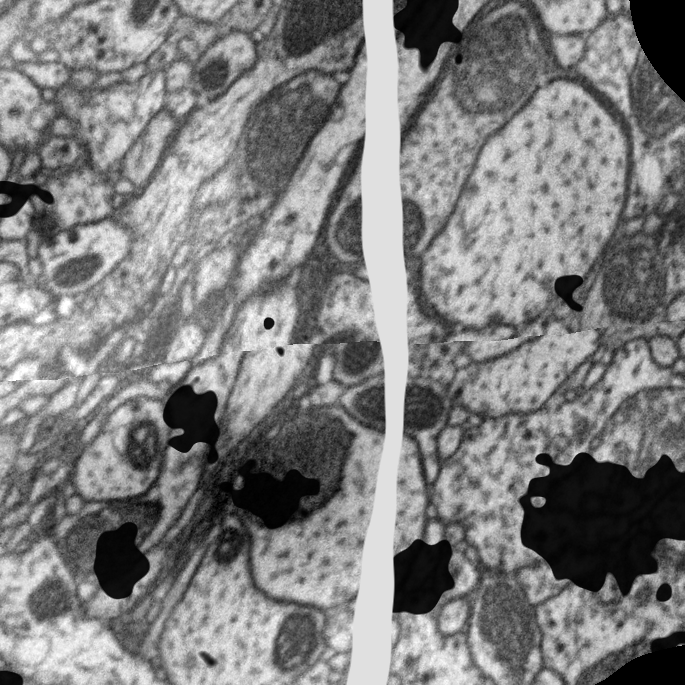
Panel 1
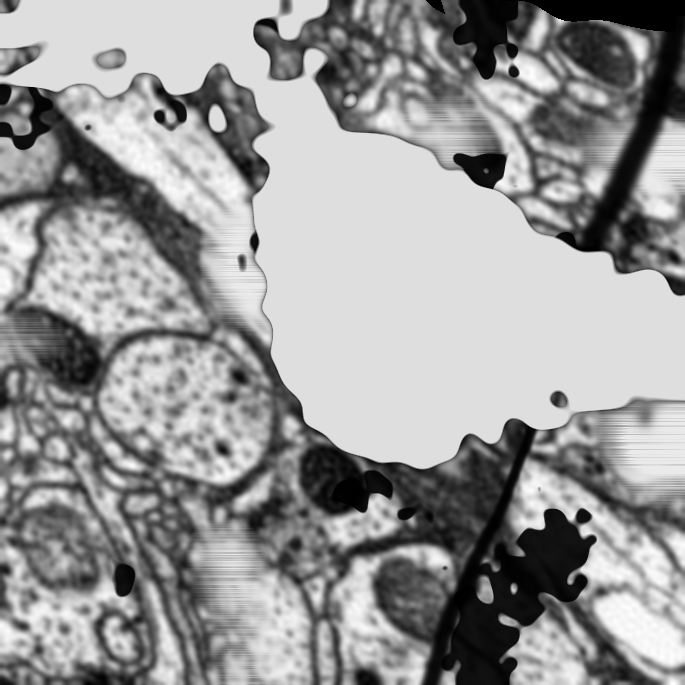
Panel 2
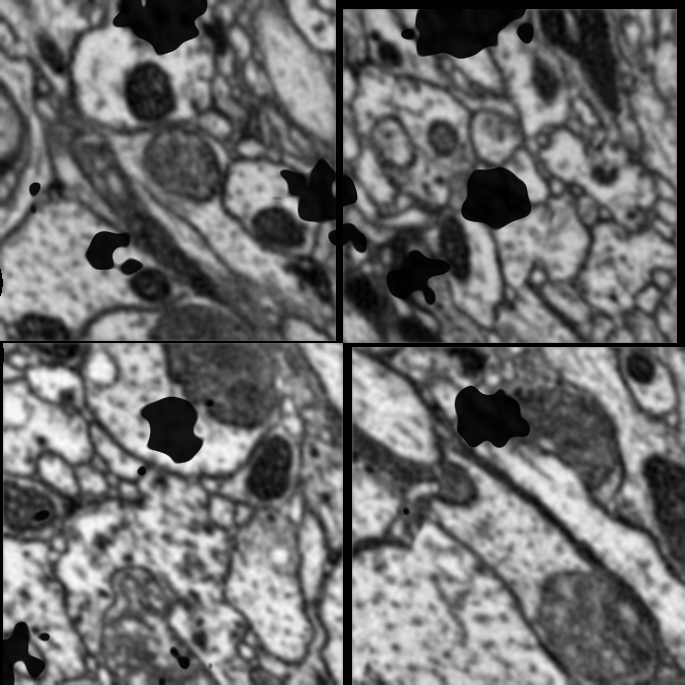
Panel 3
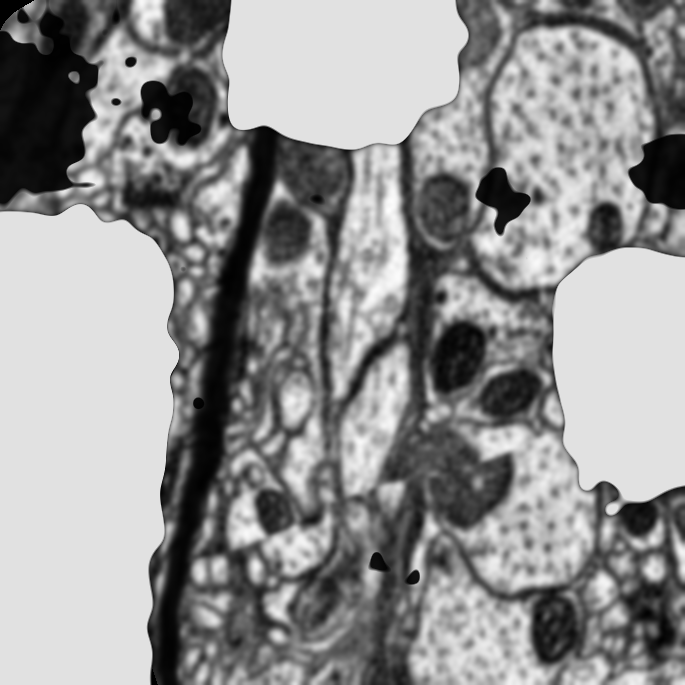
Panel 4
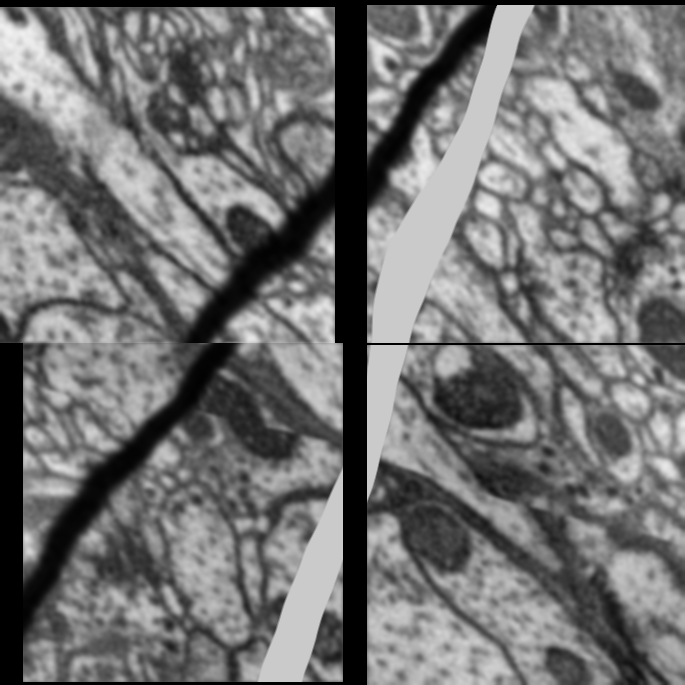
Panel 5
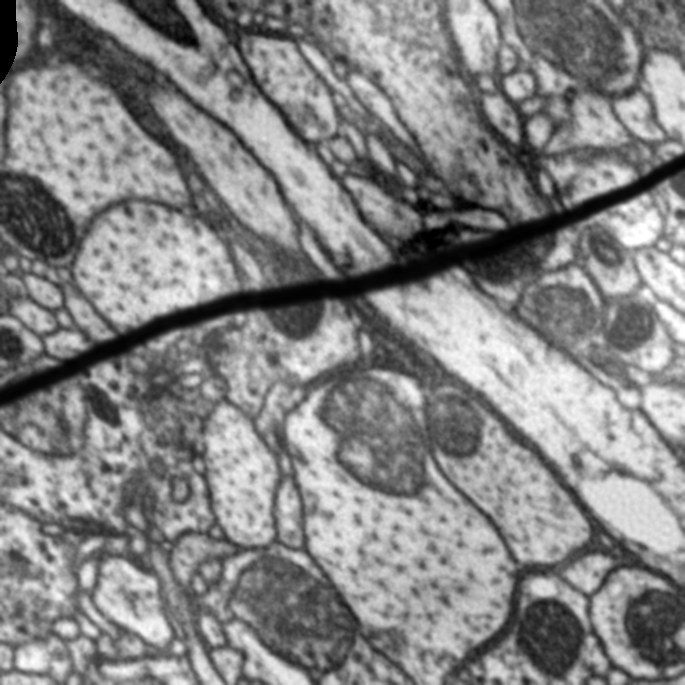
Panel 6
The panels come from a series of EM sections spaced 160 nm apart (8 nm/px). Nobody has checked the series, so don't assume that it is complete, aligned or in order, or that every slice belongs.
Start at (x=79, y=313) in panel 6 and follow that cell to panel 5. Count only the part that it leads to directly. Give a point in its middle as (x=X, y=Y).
(x=95, y=436)

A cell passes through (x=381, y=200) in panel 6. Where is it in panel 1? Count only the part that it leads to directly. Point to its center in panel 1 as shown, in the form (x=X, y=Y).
(x=185, y=344)

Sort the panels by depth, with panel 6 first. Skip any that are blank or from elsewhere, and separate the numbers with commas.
6, 2, 5, 4, 1, 3

